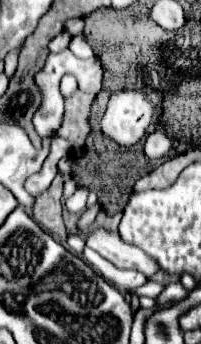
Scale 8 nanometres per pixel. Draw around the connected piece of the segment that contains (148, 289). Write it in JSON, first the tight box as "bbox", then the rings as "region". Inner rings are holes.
{"bbox":[135,280,163,298],"region":[[[147,280],[143,286],[139,286],[135,292],[139,294],[139,296],[149,296],[149,298],[157,298],[161,292],[163,292],[163,284],[157,284],[157,282],[153,282],[153,280]]]}

